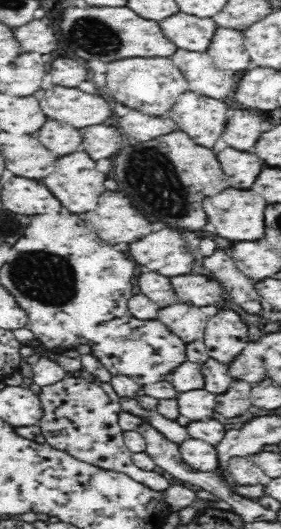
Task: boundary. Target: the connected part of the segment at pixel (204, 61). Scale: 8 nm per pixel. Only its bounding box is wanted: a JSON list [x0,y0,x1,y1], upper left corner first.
[170,48,232,101]

